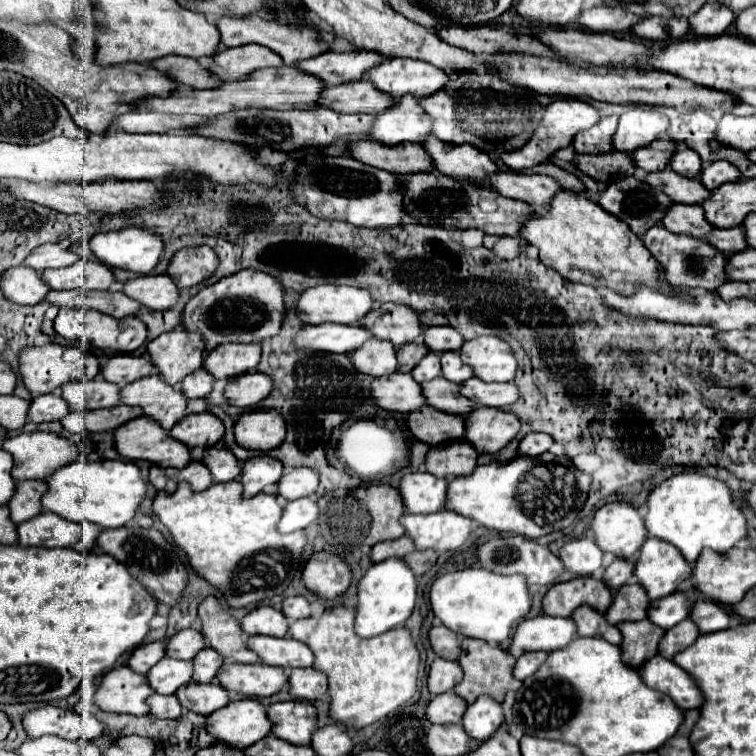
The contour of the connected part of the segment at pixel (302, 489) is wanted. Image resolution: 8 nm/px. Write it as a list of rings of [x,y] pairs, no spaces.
[[[298,467],[290,469],[280,477],[278,485],[278,495],[286,501],[300,499],[300,497],[310,497],[316,493],[318,487],[318,473],[310,467]]]

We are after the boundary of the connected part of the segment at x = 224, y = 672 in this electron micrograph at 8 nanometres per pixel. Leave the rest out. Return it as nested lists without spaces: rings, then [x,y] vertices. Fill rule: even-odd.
[[[226,661],[218,669],[216,679],[226,691],[236,691],[244,697],[270,697],[288,685],[282,669],[262,663],[242,665]]]

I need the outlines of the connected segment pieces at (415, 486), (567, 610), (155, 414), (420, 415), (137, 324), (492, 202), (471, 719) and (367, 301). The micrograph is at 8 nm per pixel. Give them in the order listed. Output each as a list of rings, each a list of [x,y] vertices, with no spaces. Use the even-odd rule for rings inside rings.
[[[408,473],[398,485],[406,513],[436,513],[446,501],[446,481],[430,473]]]
[[[576,577],[566,583],[552,585],[542,599],[542,609],[546,615],[554,617],[570,617],[580,605],[588,605],[604,613],[610,607],[612,595],[614,591],[602,581],[592,577]]]
[[[150,375],[124,387],[122,403],[142,407],[146,417],[156,421],[162,429],[170,429],[186,415],[186,395],[168,385],[160,375]]]
[[[430,405],[416,409],[404,417],[408,431],[426,445],[442,445],[464,435],[464,417],[442,413]]]
[[[62,309],[54,319],[54,331],[68,341],[88,341],[98,349],[112,349],[116,353],[136,351],[146,341],[146,325],[138,317],[114,319],[98,311],[80,311],[80,309]]]
[[[438,171],[418,173],[406,177],[406,209],[422,225],[434,227],[458,227],[458,229],[480,229],[486,235],[508,235],[518,237],[522,223],[534,215],[534,207],[522,201],[502,197],[498,191],[472,187],[468,181],[454,181]]]
[[[478,697],[472,705],[468,705],[462,727],[474,741],[486,741],[498,725],[504,721],[504,709],[500,703],[494,703],[490,697]]]
[[[318,285],[306,289],[298,301],[302,323],[342,323],[356,325],[374,305],[366,289],[348,285]]]

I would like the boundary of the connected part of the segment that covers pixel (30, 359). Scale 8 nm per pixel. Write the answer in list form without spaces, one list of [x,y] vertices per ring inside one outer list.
[[[48,343],[42,347],[24,347],[18,355],[18,373],[22,377],[24,387],[32,393],[32,395],[44,395],[44,393],[52,393],[56,389],[60,389],[62,383],[72,381],[74,379],[74,365],[64,361],[64,349],[58,343]]]

